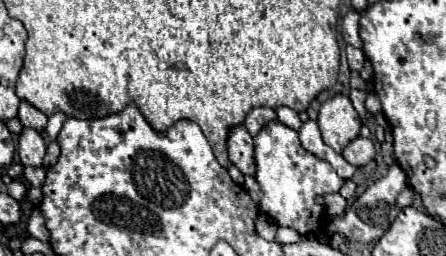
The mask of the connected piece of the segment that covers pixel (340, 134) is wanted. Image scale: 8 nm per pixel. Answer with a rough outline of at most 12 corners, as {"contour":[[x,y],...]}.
{"contour":[[349,97],[321,105],[317,123],[335,153],[359,135],[363,125]]}

